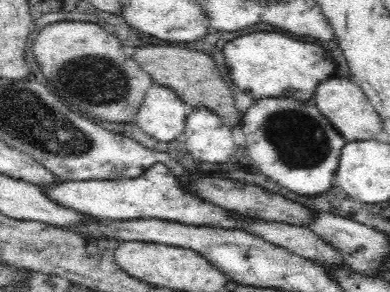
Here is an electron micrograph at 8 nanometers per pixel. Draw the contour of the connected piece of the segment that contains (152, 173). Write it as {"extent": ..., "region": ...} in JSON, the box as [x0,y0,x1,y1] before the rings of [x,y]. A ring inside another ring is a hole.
{"extent":[41,163,241,229],"region":[[[161,163],[151,165],[145,173],[137,178],[121,178],[111,180],[101,180],[100,178],[91,178],[89,180],[58,180],[49,182],[49,184],[41,184],[41,191],[64,209],[71,209],[75,213],[92,217],[98,220],[133,220],[133,218],[157,218],[171,222],[182,222],[190,226],[211,226],[221,229],[241,229],[241,219],[232,211],[226,211],[209,202],[195,197],[189,193],[185,193],[179,185],[177,178],[172,172]]]}

